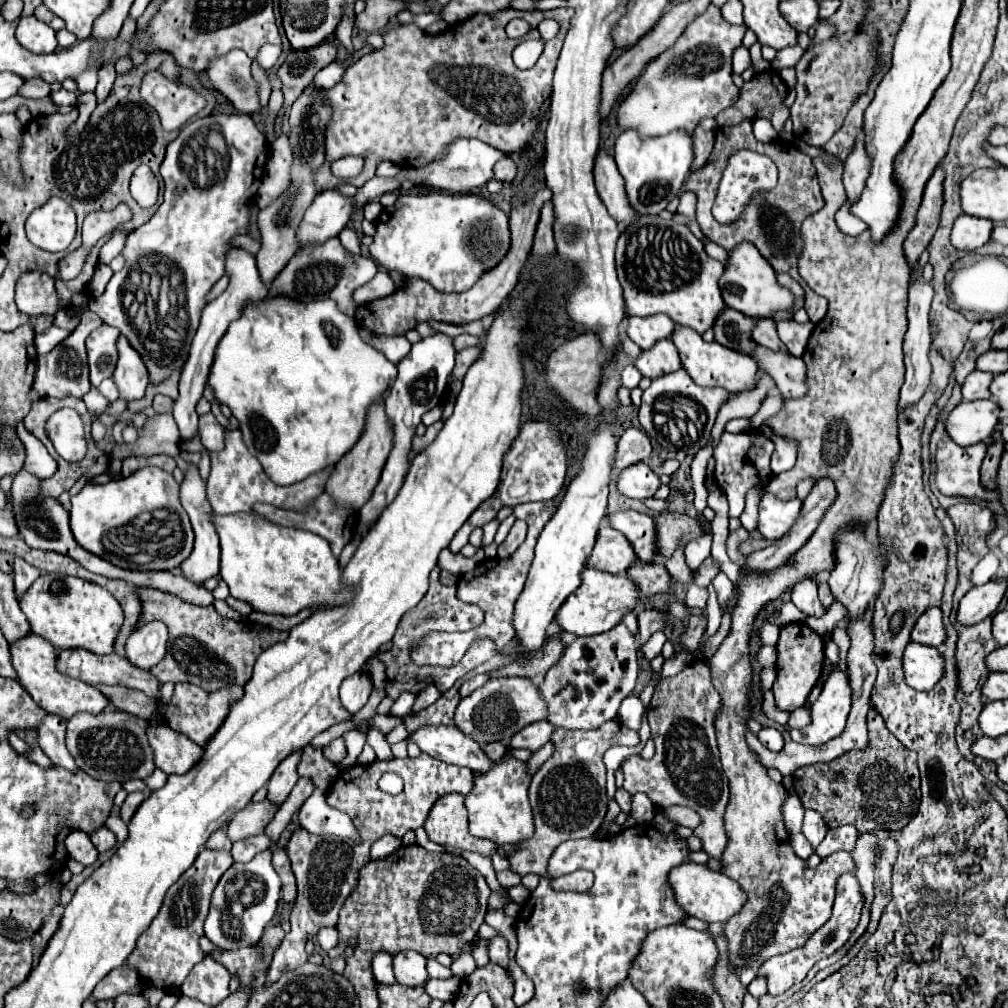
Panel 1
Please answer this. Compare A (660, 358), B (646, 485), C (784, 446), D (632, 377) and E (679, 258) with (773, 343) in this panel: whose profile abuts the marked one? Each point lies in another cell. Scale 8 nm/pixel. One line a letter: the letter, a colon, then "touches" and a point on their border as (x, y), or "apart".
A: apart
B: apart
C: apart
D: apart
E: apart

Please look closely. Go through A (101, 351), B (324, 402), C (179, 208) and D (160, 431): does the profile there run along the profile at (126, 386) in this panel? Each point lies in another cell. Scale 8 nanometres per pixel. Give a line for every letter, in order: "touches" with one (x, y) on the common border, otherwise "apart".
A: touches (118, 356)
B: apart
C: touches (139, 355)
D: apart

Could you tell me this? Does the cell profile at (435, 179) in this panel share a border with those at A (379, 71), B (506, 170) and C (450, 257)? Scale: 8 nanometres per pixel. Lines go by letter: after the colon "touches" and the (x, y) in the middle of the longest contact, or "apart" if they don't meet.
A: touches (452, 141)
B: touches (495, 164)
C: touches (454, 193)

